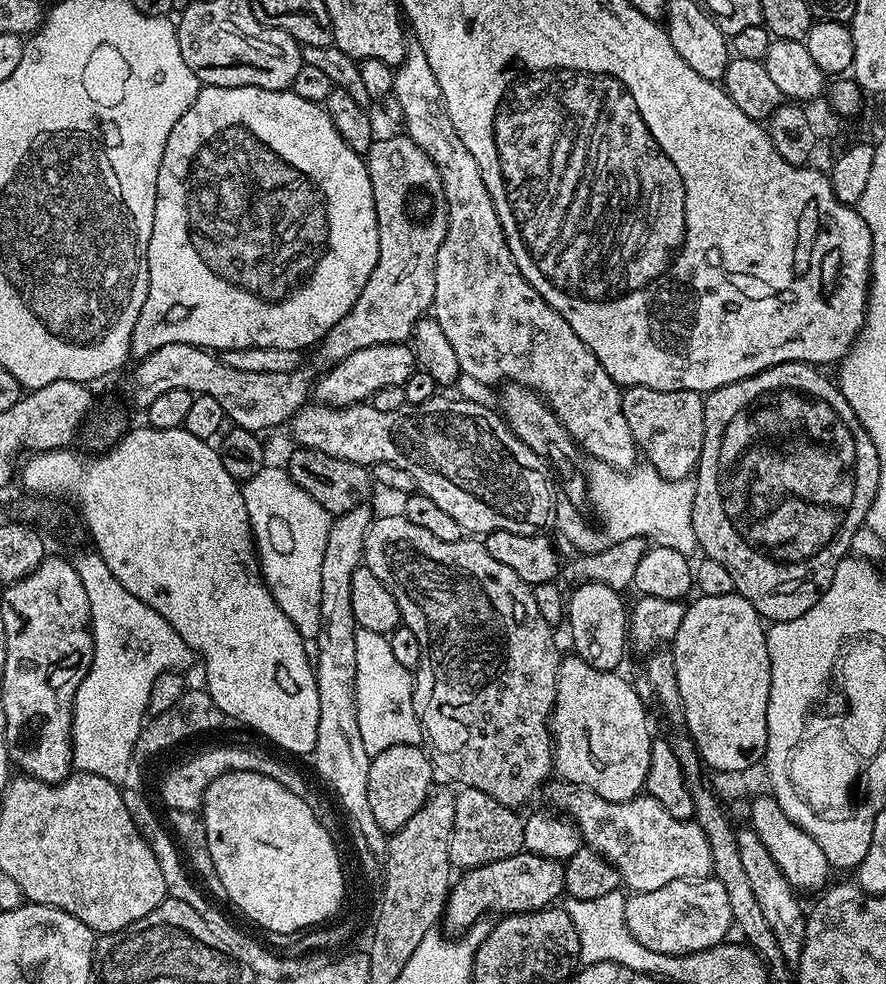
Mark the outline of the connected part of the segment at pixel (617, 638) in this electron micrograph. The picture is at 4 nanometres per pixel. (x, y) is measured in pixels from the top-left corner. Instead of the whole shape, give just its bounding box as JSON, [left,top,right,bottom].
[566,581,629,671]

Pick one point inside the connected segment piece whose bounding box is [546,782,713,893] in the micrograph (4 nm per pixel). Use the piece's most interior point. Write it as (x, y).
(648, 846)

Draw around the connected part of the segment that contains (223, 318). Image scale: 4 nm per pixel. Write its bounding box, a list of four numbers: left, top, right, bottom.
[131,84,380,358]

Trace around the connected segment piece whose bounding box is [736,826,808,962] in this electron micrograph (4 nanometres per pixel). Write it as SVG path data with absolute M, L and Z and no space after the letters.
M750 826L741 827L737 831L738 854L742 858L742 866L746 866L746 874L750 881L750 886L754 886L754 898L758 898L758 906L762 909L762 915L766 917L766 922L770 925L770 930L774 930L774 939L778 941L778 947L782 949L782 958L789 962L799 962L802 958L802 948L806 942L806 908L800 905L797 889L791 888L788 880L778 870L774 858L770 858L770 850L766 850L766 845L762 838Z

